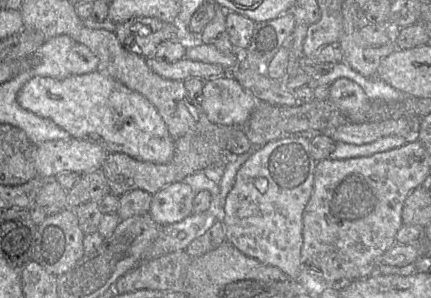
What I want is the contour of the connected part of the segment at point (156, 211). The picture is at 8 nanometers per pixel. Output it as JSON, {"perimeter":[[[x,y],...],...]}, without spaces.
{"perimeter":[[[172,183],[153,195],[149,214],[159,226],[180,222],[193,213],[195,196],[187,183]]]}

